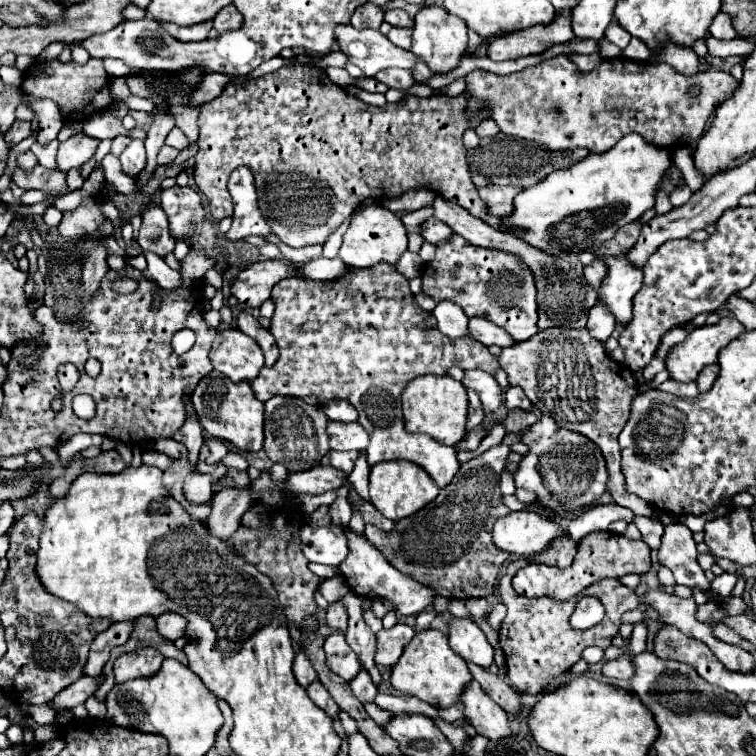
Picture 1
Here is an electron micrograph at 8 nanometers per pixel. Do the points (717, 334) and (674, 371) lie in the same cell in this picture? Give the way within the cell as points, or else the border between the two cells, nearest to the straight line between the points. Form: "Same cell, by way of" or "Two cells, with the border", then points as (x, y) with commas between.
Same cell, by way of (704, 341)

